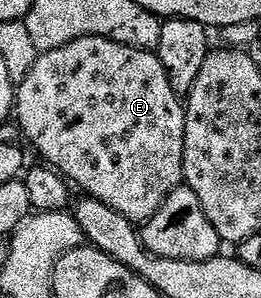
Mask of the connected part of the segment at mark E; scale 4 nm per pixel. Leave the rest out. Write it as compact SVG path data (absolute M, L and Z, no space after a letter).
M85 36L79 40L68 42L51 52L43 52L38 57L36 66L28 70L22 83L16 88L16 122L21 133L30 139L30 144L43 156L45 163L61 174L71 185L84 188L89 197L112 206L117 212L135 222L151 220L160 206L183 183L182 167L184 166L184 134L186 133L186 106L183 97L174 89L168 70L160 62L160 58L144 48L133 48L115 40L107 40L104 36Z

